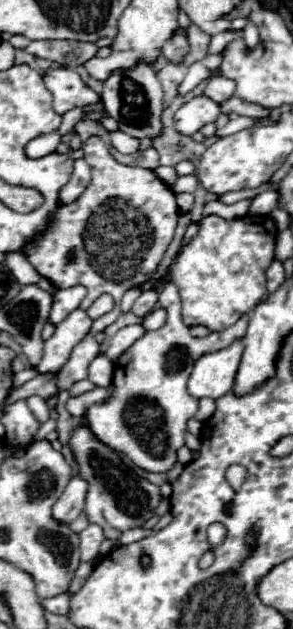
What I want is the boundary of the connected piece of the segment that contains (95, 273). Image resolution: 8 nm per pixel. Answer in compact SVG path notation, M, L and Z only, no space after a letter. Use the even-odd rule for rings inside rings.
M92 136L88 142L84 142L82 146L84 150L84 160L90 164L92 168L92 182L86 188L86 192L72 204L68 206L60 206L48 226L44 230L40 230L36 234L36 238L24 246L24 254L30 260L30 264L36 268L36 272L40 276L44 276L46 280L50 280L54 286L64 286L64 284L82 284L88 288L88 296L82 300L80 308L90 308L92 302L100 296L100 294L110 294L116 302L114 310L104 314L102 318L94 320L92 324L92 332L76 344L76 348L72 350L68 362L58 370L58 388L70 388L72 384L80 382L86 378L88 374L88 364L94 360L94 356L100 352L100 346L96 342L96 334L102 332L106 326L110 326L112 322L116 322L116 318L120 316L120 300L124 296L124 292L132 286L140 286L144 284L152 272L156 270L156 266L160 264L168 244L174 238L174 230L178 224L178 216L180 216L180 208L176 204L176 196L172 192L172 188L168 184L162 184L162 180L146 168L140 166L126 166L120 164L104 146L104 142L98 136ZM70 250L76 250L78 254L78 262L66 262L66 254Z

